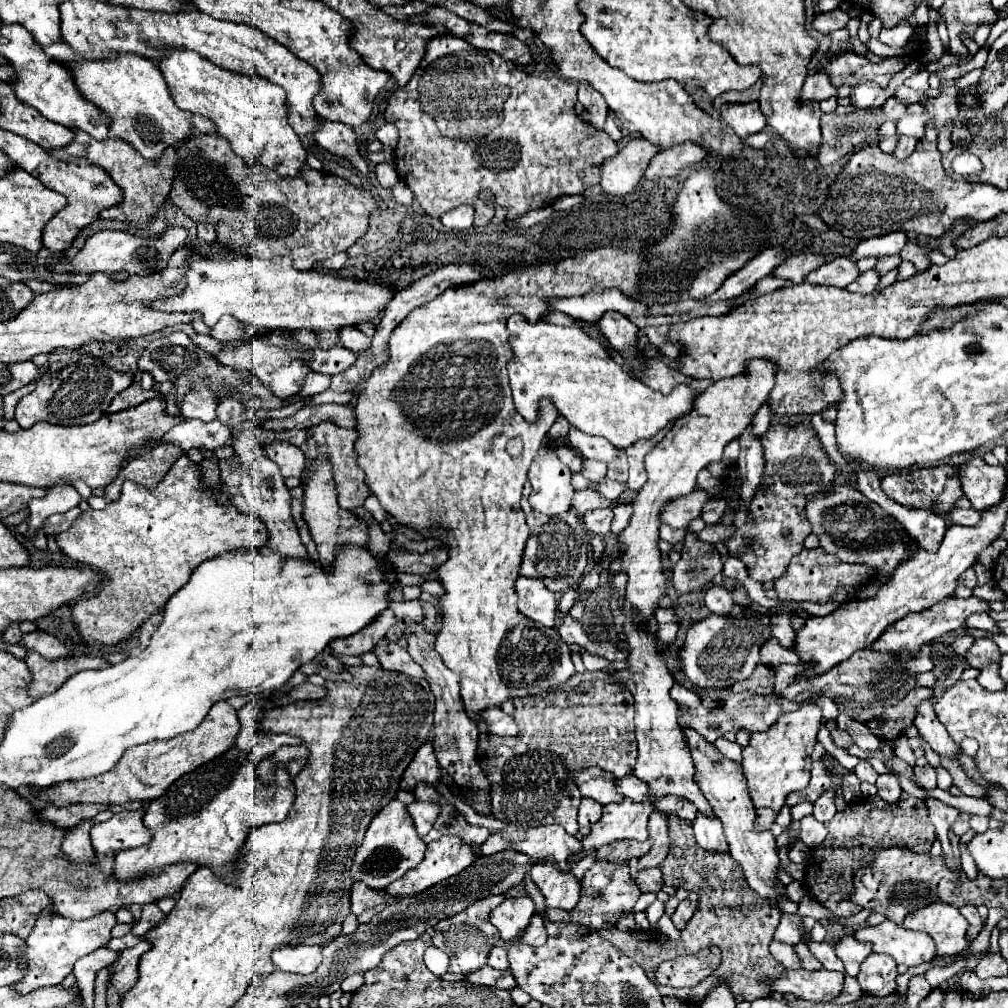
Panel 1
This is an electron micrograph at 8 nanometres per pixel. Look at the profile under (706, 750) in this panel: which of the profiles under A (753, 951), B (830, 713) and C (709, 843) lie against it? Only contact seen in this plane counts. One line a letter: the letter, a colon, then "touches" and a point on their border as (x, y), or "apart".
A: touches (766, 898)
B: apart
C: touches (723, 830)

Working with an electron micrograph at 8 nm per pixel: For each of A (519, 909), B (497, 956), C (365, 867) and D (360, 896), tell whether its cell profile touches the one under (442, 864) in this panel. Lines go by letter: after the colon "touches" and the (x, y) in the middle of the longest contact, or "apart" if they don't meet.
A: apart
B: apart
C: touches (410, 869)
D: touches (389, 893)

